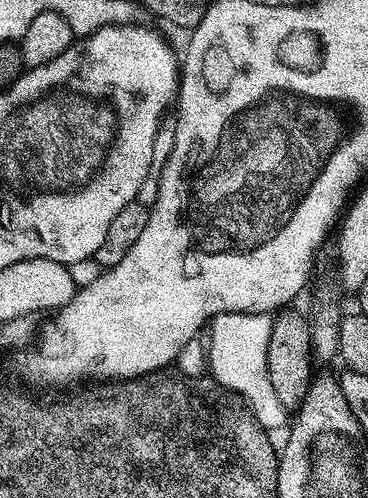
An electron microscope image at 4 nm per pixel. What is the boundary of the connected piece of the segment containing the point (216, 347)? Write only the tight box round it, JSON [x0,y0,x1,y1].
[206,312,290,434]

